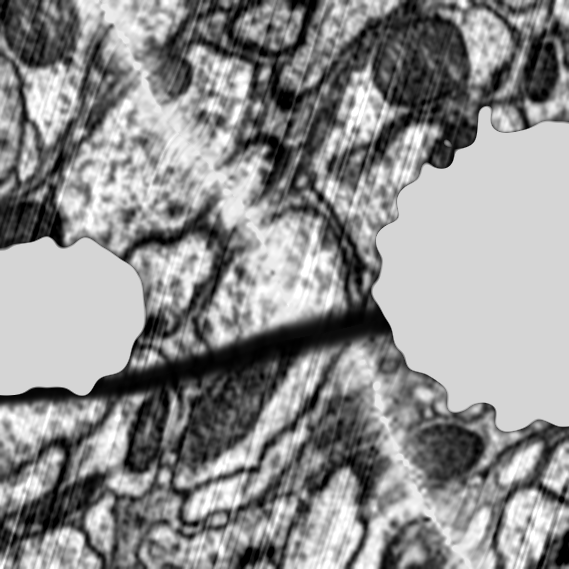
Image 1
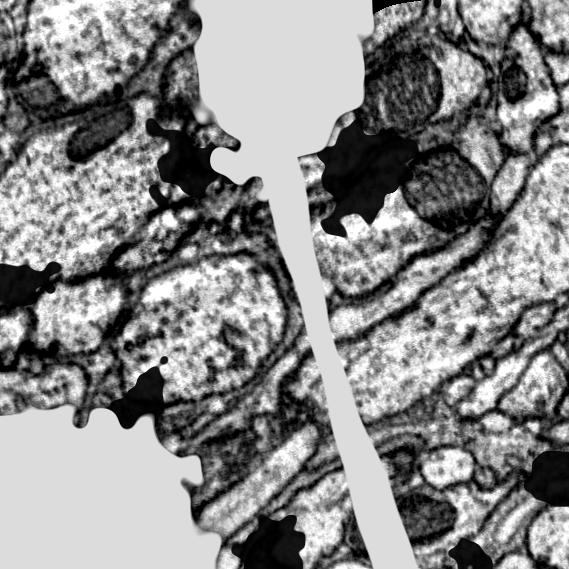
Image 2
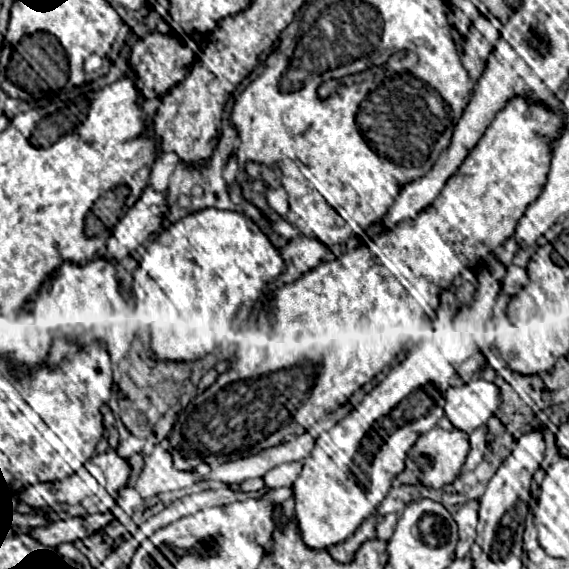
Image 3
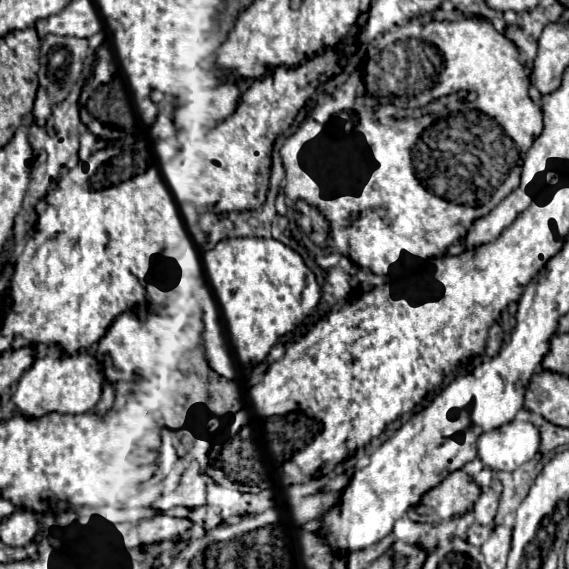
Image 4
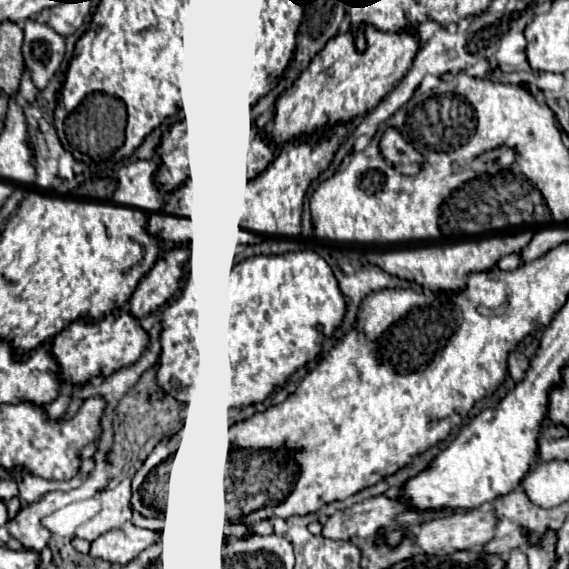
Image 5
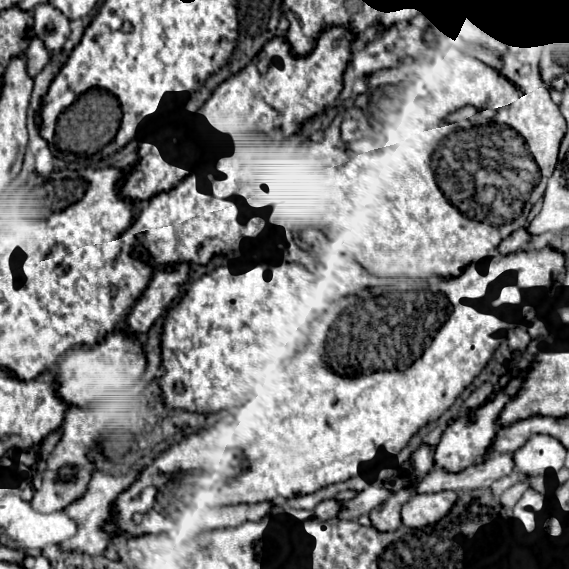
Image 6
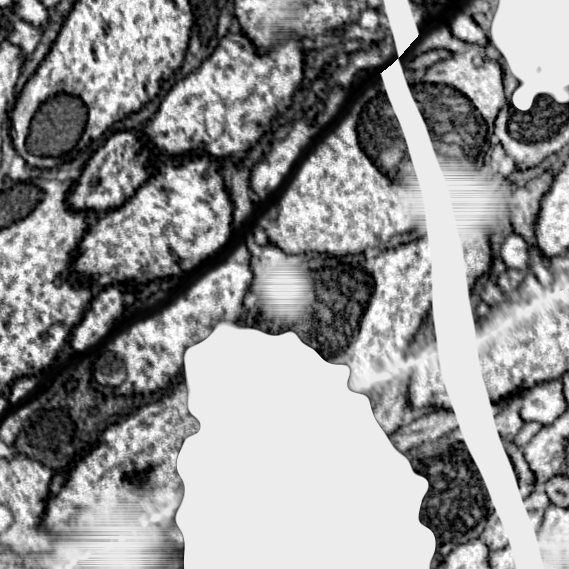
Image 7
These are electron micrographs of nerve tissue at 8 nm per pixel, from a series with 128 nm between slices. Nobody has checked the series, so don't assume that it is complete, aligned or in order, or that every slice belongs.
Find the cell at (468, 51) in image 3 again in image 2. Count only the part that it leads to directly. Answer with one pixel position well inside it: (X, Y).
(508, 183)

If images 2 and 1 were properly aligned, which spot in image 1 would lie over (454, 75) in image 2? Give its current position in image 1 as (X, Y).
(473, 44)

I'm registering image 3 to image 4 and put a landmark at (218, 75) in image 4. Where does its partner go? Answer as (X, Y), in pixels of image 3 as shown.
(159, 53)

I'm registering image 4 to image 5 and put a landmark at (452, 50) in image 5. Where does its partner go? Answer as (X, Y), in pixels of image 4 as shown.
(402, 0)

